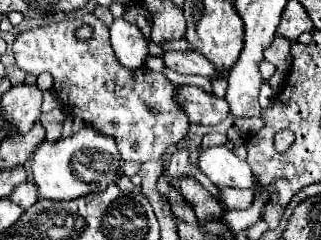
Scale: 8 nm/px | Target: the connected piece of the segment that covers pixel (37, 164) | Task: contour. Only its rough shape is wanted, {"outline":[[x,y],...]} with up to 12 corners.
{"outline":[[67,117],[31,159],[41,199],[103,191],[121,157],[111,137]]}

